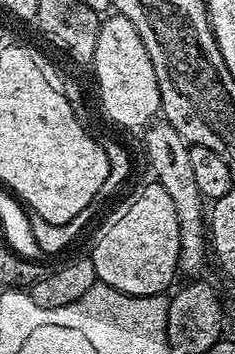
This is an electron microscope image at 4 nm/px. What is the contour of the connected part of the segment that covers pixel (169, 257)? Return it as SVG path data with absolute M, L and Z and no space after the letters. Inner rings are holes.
M150 182L139 188L116 212L107 216L99 237L89 252L95 279L130 296L158 296L166 293L179 272L179 227L165 186Z

